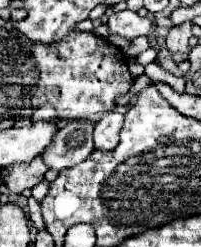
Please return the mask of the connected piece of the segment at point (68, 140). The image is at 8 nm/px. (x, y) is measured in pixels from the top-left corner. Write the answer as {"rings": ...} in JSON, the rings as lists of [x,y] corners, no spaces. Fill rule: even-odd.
{"rings":[[[89,120],[67,122],[67,126],[63,126],[53,138],[51,148],[43,154],[43,162],[57,172],[83,162],[95,148],[91,136],[93,126],[95,124]]]}

